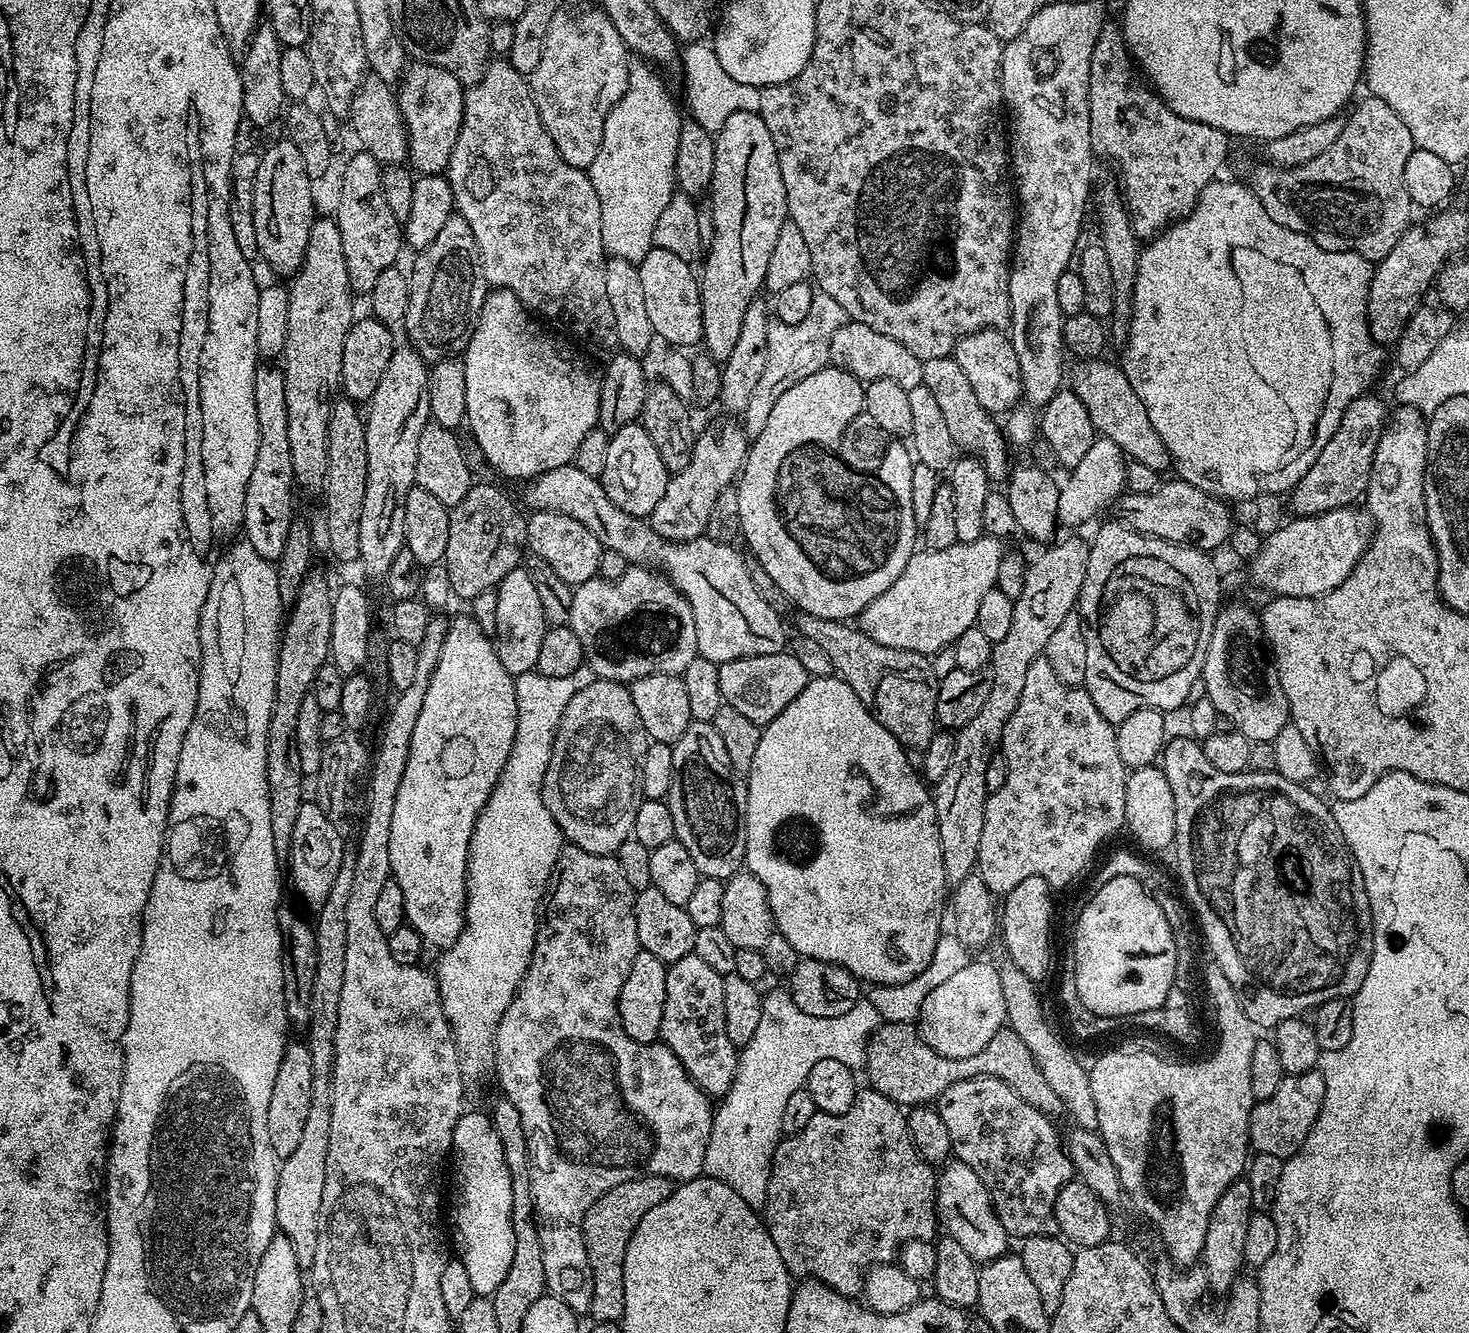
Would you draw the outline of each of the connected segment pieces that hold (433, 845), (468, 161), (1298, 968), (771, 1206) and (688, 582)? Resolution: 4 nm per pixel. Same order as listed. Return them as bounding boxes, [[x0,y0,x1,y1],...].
[[390,614,516,950],[446,59,616,348],[1162,736,1372,1030],[762,1086,938,1298],[524,462,786,666]]

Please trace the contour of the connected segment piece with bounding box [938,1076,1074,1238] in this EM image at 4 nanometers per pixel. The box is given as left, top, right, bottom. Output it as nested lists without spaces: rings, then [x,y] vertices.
[[[989,1076],[954,1082],[941,1094],[938,1111],[950,1130],[952,1156],[982,1178],[1009,1237],[1045,1235],[1054,1220],[1054,1202],[1074,1176],[1061,1137],[1056,1137],[1048,1121],[1051,1119],[1018,1098],[1006,1082]]]

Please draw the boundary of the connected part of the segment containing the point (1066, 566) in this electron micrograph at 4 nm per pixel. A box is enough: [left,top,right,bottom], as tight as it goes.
[934,540,1089,886]

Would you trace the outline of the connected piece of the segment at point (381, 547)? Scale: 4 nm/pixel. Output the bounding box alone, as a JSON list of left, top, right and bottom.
[359,346,430,577]

